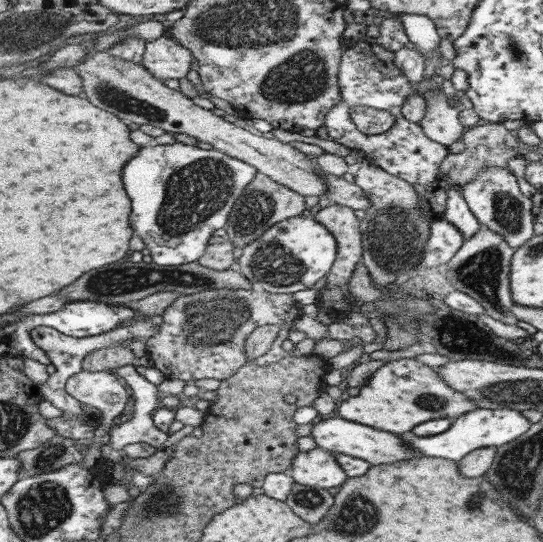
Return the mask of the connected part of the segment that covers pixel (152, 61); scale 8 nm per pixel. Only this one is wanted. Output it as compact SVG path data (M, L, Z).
M161 36L147 44L142 64L159 79L179 79L188 76L194 58L193 52L182 43Z

